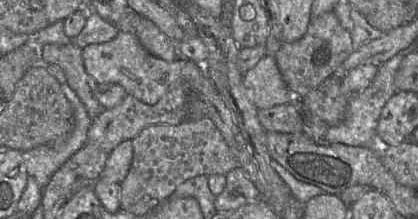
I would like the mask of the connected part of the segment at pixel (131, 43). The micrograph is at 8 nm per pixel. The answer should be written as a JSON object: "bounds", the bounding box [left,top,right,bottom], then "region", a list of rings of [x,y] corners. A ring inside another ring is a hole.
{"bounds":[82,31,183,105],"region":[[[119,31],[112,40],[90,44],[82,49],[86,72],[98,83],[115,83],[148,105],[153,105],[174,85],[183,81],[181,68],[183,59],[165,61],[150,54],[140,43],[136,34]]]}

